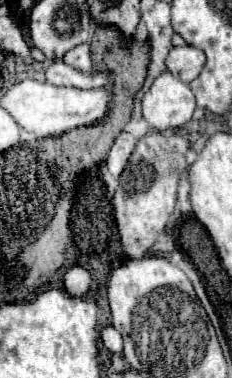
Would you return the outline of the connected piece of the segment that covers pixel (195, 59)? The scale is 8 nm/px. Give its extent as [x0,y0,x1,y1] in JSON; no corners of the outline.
[166,45,204,83]

